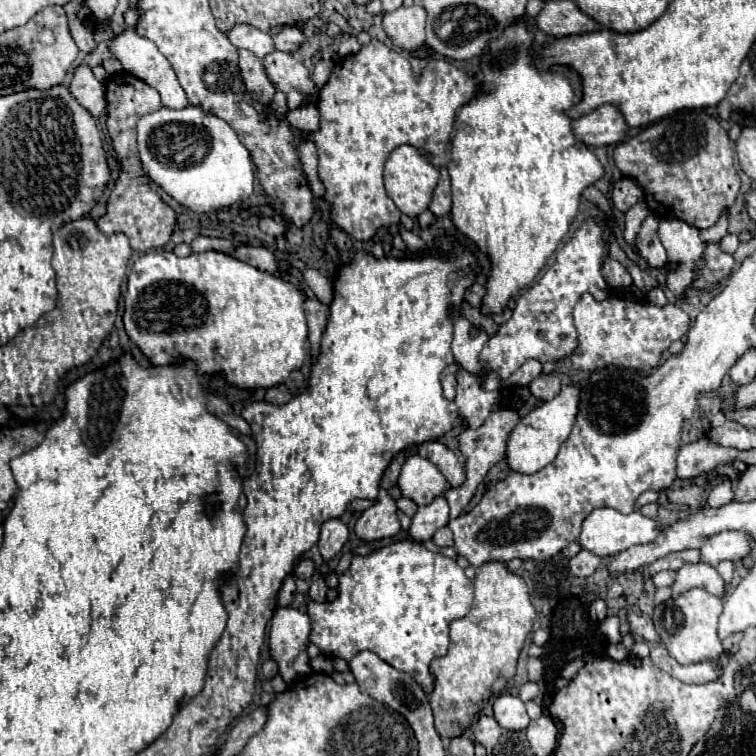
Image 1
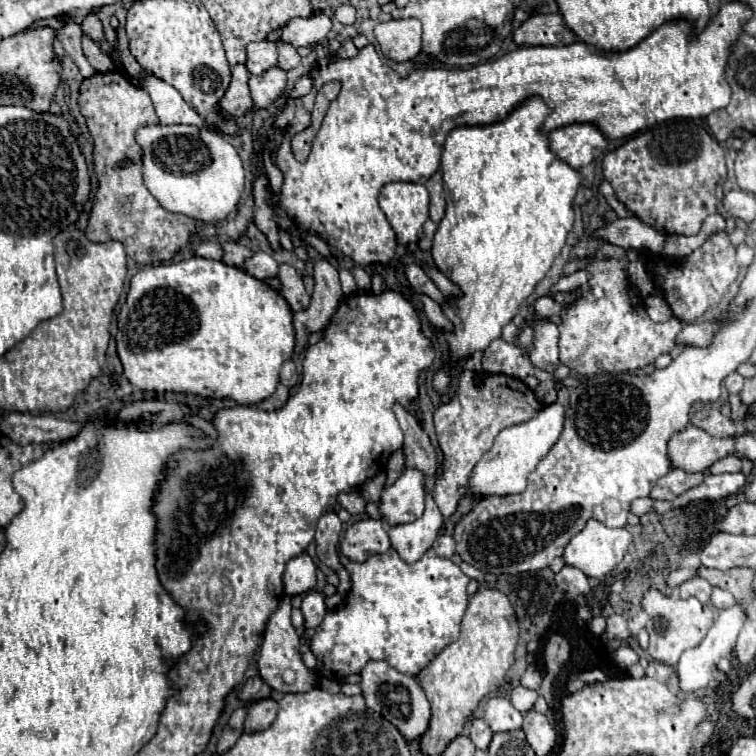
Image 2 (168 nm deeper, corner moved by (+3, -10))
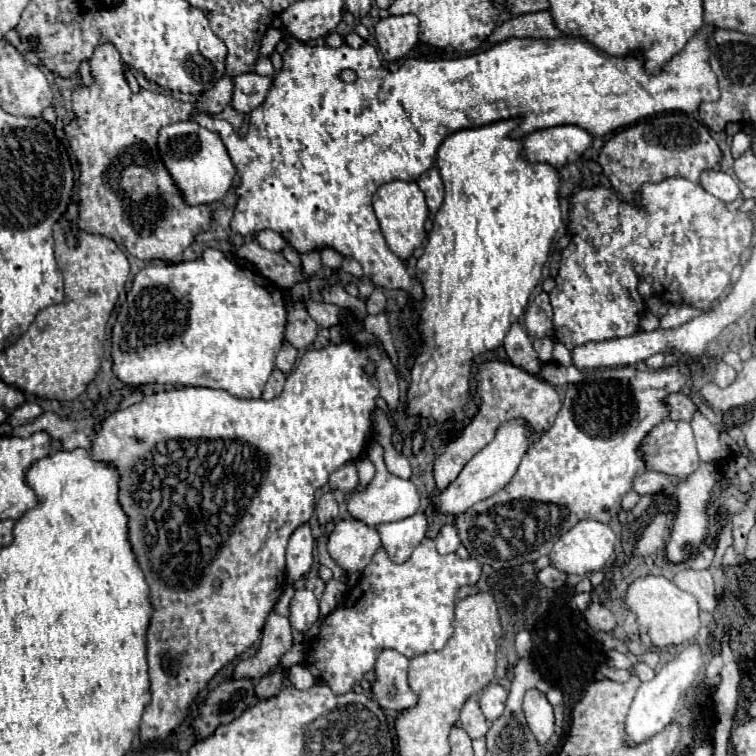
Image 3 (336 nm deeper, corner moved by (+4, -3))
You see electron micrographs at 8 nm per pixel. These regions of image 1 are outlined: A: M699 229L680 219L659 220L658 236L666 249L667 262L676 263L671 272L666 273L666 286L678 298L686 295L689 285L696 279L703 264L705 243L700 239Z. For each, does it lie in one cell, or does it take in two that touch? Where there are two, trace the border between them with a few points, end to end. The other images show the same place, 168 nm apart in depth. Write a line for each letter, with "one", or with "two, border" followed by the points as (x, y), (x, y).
A: one

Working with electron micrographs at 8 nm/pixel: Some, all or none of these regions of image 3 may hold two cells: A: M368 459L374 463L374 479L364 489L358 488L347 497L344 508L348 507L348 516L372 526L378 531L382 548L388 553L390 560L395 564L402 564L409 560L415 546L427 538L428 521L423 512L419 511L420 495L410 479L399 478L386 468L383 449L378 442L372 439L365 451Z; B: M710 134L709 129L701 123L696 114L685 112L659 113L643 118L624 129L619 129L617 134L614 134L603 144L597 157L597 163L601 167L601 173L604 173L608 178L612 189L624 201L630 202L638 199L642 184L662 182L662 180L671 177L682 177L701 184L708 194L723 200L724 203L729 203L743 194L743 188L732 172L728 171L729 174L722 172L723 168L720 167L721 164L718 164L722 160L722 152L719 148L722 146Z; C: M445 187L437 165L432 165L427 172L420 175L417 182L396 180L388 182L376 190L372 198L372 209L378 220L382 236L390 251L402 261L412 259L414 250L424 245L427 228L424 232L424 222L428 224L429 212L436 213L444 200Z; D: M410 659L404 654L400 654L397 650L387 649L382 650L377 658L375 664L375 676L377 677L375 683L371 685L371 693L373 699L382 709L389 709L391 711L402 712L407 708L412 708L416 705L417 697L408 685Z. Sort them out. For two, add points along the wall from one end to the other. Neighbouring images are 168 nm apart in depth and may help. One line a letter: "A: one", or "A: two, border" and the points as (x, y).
A: two, border (418, 511), (408, 517), (380, 523), (375, 527)
B: two, border (720, 167), (705, 169), (699, 175), (699, 182)
C: two, border (417, 182), (417, 186), (424, 196), (425, 204), (429, 211)
D: one

